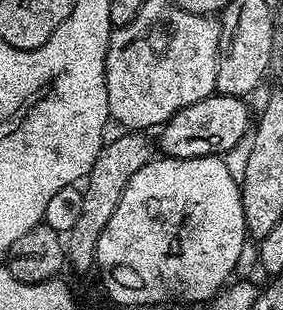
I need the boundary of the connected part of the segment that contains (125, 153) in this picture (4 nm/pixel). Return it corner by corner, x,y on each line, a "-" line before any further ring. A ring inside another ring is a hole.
126,130
114,141
103,143
100,154
92,166
89,176
84,181
82,191
83,205
77,208
75,225
65,233
64,247
66,249
66,264
74,267
78,272
86,272
95,267
96,246
104,226
108,226
108,218
112,218
112,210
120,202
120,194
124,194
124,186
138,173
141,168
148,166
150,160
155,159
156,144
150,140
145,131
-
111,143
111,144
110,144

